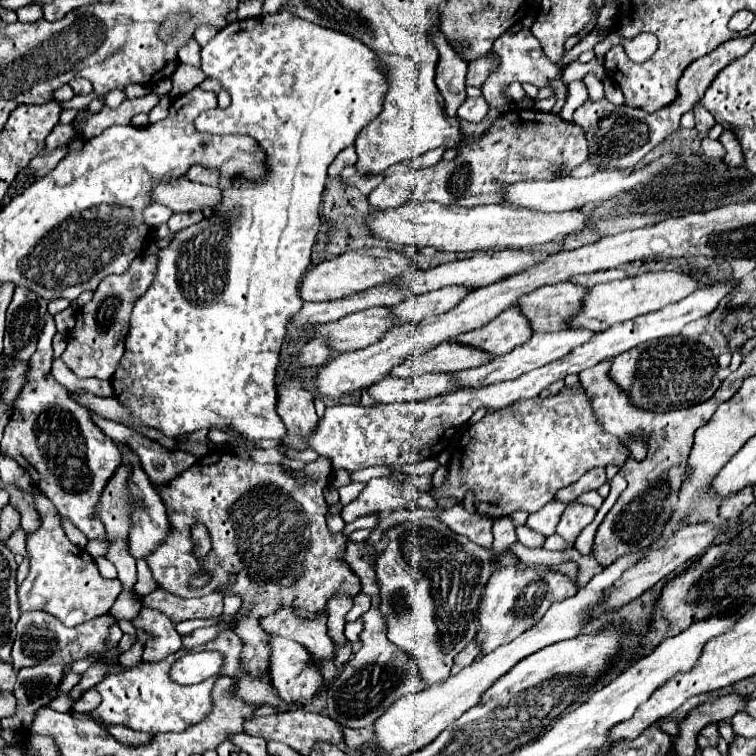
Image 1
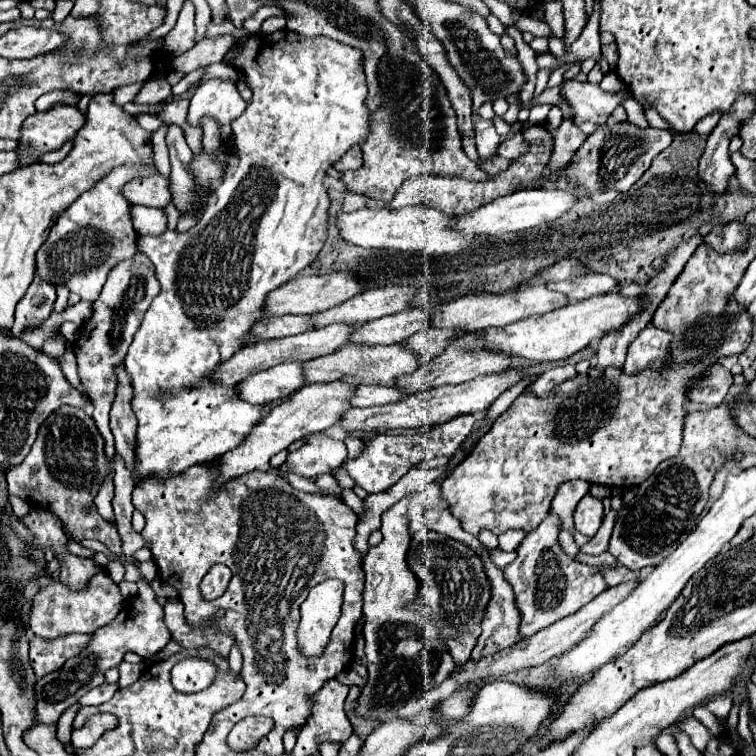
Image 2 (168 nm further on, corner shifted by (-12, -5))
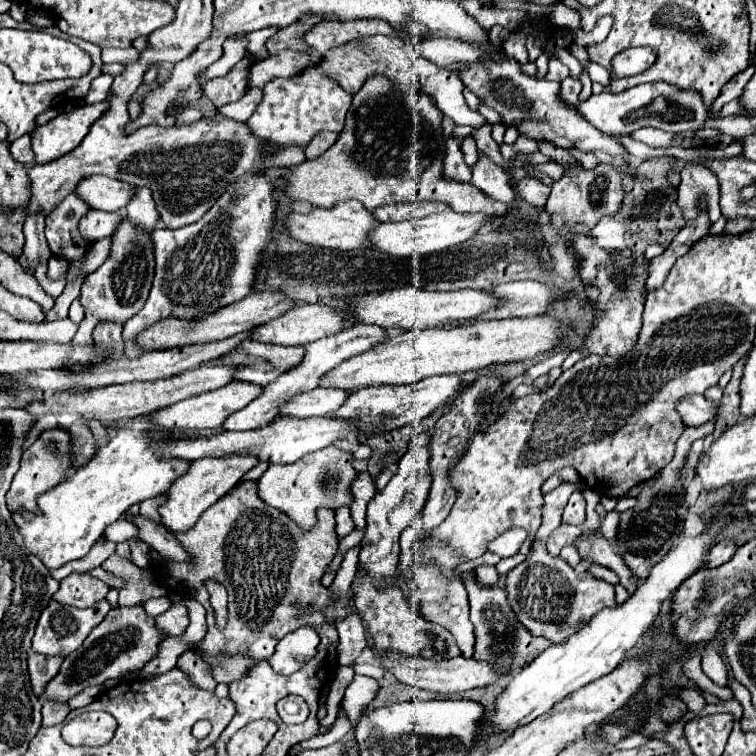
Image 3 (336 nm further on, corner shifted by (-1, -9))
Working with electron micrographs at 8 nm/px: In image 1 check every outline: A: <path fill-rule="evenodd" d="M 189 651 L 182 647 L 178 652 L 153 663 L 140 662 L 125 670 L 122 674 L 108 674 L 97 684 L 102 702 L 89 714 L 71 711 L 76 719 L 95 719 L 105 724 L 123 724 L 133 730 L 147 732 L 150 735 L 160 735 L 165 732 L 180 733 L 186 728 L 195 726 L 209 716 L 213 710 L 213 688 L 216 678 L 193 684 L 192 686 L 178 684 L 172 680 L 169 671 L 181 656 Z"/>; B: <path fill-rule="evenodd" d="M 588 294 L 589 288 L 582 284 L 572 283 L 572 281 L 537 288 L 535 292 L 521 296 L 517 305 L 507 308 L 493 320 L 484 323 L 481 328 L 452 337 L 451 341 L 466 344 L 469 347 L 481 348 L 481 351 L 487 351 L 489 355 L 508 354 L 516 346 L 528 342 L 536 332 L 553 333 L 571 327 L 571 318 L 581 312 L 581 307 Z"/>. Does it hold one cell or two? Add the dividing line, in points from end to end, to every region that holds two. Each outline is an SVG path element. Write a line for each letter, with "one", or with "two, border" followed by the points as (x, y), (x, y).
A: one
B: two, border (517, 305), (527, 317), (529, 326), (535, 332)

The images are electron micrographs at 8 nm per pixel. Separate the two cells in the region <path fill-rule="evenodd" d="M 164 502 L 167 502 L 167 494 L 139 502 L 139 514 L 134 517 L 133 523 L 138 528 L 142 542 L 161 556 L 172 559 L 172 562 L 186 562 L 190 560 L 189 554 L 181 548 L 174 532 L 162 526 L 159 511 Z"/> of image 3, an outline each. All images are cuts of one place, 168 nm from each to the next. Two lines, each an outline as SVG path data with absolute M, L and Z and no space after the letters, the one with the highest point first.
M167 494L144 499L144 501L139 502L139 514L144 517L144 520L154 521L158 525L162 525L159 511L164 502L167 502Z
M140 514L134 517L134 525L138 528L142 542L150 545L161 556L172 559L172 562L186 562L190 560L189 554L181 548L174 532L154 521L144 520Z

